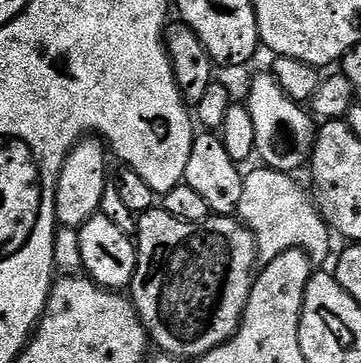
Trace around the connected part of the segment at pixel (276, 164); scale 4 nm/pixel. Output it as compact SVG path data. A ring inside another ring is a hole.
M270 74L253 78L246 103L250 118L254 118L256 156L264 159L261 161L274 171L292 174L296 172L295 168L303 164L305 167L309 163L314 143L313 117L295 100L291 100Z

